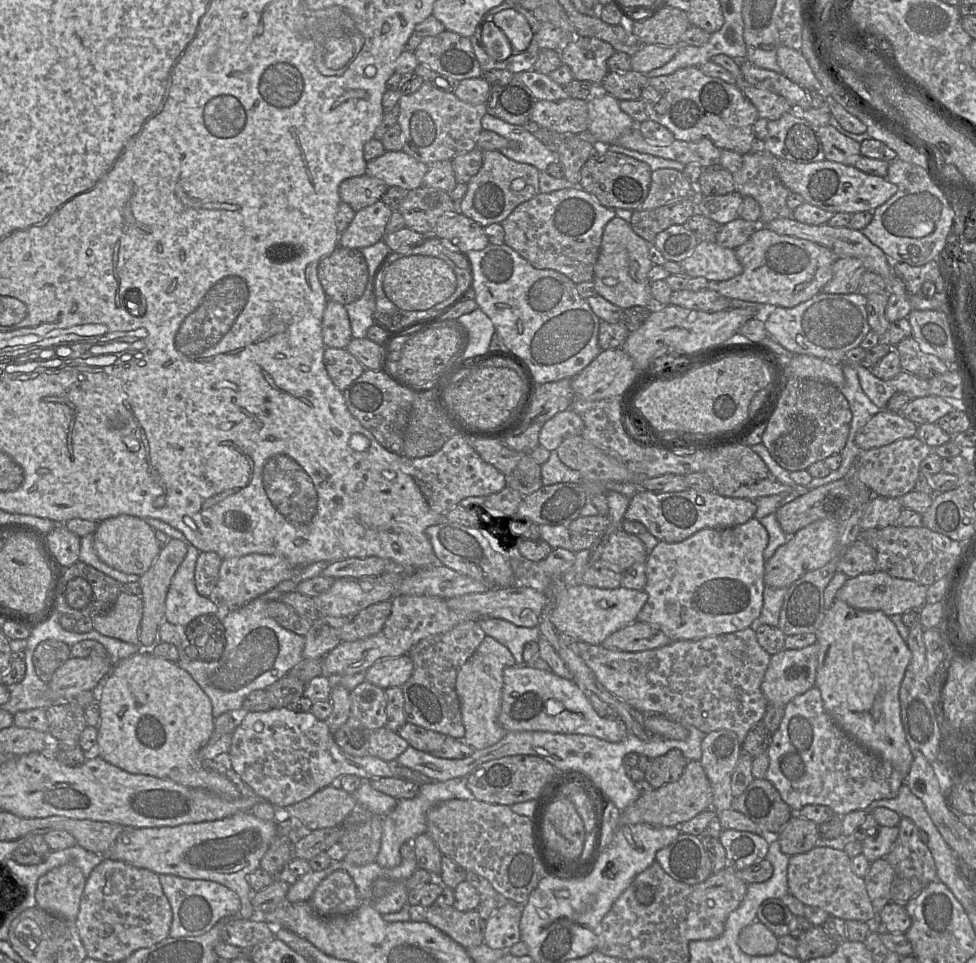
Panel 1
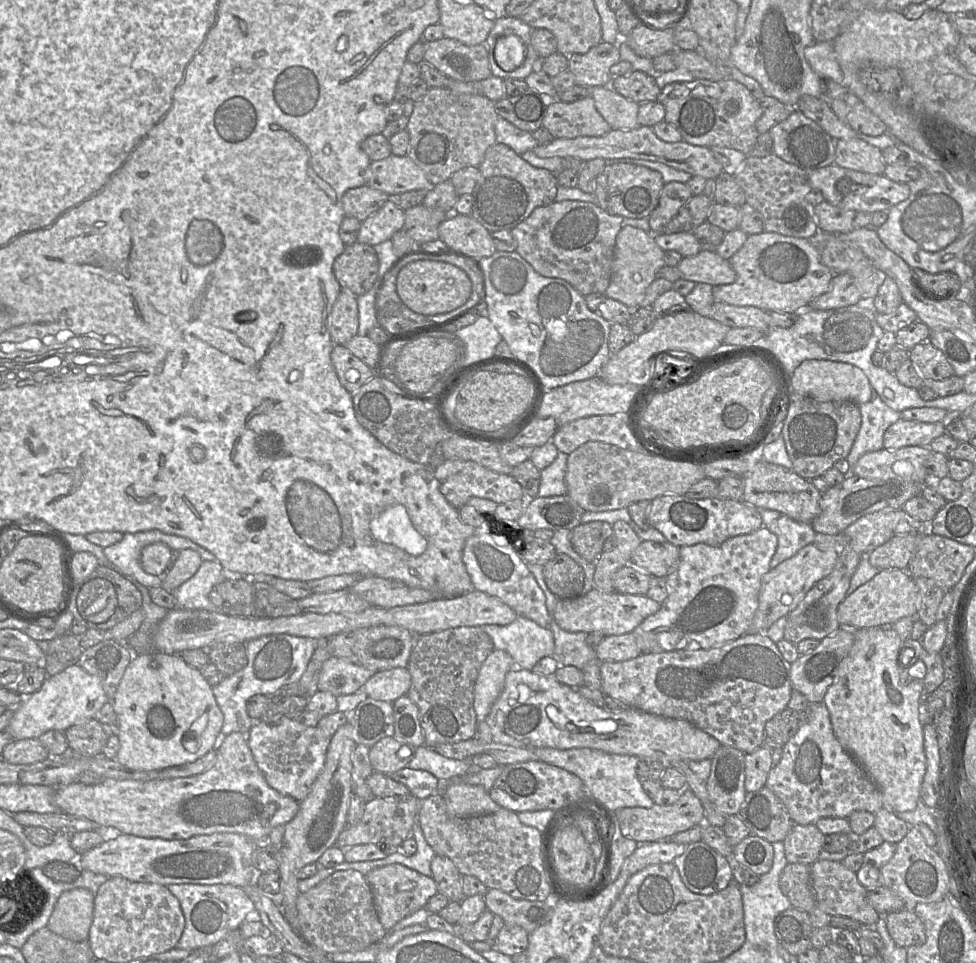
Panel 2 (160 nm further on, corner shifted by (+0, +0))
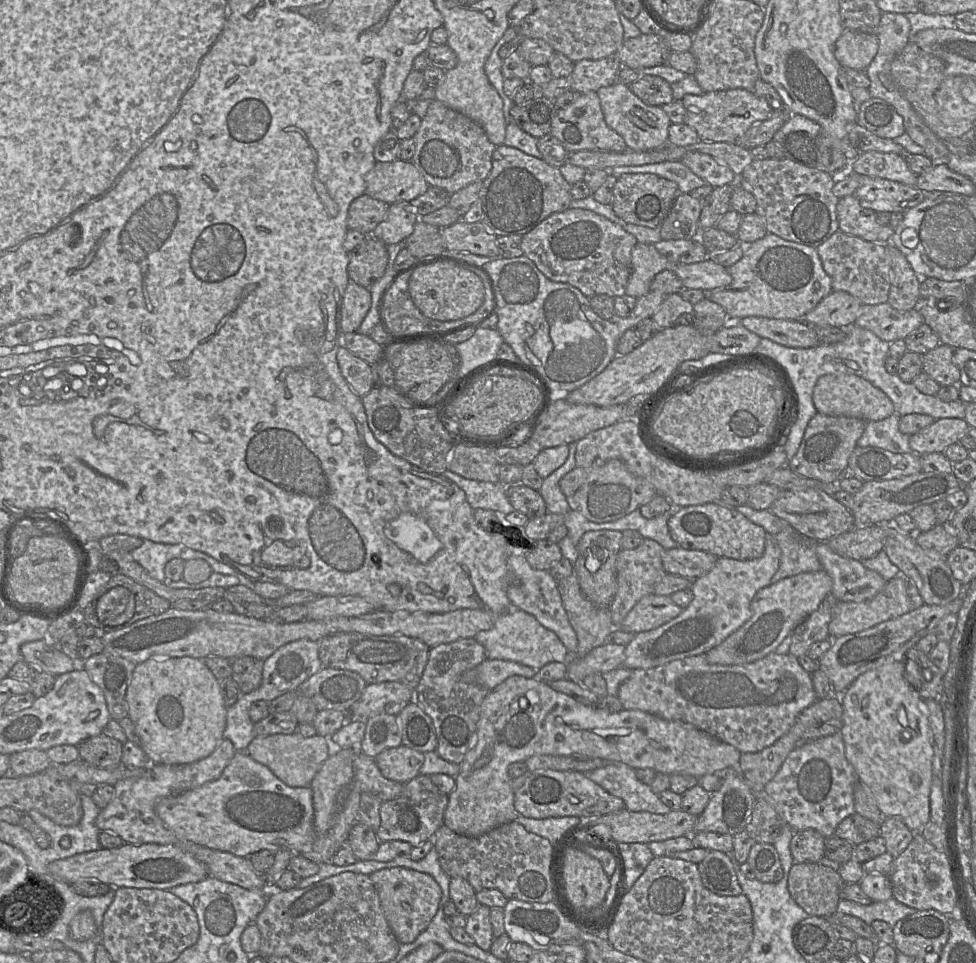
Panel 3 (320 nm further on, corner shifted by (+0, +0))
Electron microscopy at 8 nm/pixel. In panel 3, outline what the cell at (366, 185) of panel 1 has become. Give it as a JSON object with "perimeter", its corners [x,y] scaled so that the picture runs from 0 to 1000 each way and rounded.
{"perimeter":[[[375,200],[363,207],[357,217],[357,237],[381,244],[398,222],[399,212]]]}

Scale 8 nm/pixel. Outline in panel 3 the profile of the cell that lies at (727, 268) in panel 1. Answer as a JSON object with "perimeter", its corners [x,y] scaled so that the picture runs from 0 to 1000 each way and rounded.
{"perimeter":[[[727,267],[710,274],[690,275],[685,279],[697,289],[702,299],[727,302],[736,298],[744,298],[750,293],[745,279]]]}

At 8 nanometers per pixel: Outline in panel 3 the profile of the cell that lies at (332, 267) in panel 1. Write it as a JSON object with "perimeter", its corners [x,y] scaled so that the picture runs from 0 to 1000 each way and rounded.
{"perimeter":[[[375,244],[372,251],[358,263],[356,282],[359,292],[380,299],[393,285],[399,272],[398,258],[394,251]]]}

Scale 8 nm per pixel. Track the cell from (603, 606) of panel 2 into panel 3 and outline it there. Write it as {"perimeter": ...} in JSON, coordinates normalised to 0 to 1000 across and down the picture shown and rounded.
{"perimeter":[[[663,618],[643,636],[635,653],[648,657],[669,654],[694,641],[698,634],[686,619]]]}

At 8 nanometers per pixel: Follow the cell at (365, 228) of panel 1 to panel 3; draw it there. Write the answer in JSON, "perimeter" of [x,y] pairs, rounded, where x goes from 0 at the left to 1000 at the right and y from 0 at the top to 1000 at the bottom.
{"perimeter":[[[420,210],[401,212],[395,226],[385,235],[381,244],[395,253],[414,254],[429,227],[430,224]]]}

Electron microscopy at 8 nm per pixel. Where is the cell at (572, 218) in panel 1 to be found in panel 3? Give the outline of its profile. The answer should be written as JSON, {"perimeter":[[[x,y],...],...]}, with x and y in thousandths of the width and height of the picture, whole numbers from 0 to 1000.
{"perimeter":[[[582,216],[561,224],[543,241],[535,245],[534,259],[549,277],[564,291],[582,294],[592,299],[600,308],[640,306],[647,286],[648,260],[653,248],[635,234],[606,218]]]}

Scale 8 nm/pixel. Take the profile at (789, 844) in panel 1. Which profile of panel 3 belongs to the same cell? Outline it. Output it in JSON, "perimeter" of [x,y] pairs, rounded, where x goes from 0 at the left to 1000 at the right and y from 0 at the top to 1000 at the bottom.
{"perimeter":[[[834,861],[815,863],[809,882],[814,896],[839,896],[845,889],[845,869]]]}

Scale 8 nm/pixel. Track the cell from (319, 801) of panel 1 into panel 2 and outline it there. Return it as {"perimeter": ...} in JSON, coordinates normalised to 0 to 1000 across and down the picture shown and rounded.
{"perimeter":[[[238,760],[223,774],[219,794],[206,804],[153,811],[108,809],[97,815],[79,811],[57,820],[57,834],[60,843],[89,849],[127,866],[179,872],[202,867],[243,865],[252,868],[264,880],[277,875],[276,867],[280,860],[293,857],[303,847],[308,833],[286,823],[274,813],[255,777],[252,763]]]}

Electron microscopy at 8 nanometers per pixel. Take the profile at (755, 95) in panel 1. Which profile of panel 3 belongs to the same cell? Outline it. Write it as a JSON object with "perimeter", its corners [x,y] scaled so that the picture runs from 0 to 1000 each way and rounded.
{"perimeter":[[[805,112],[791,114],[787,124],[770,130],[753,150],[766,156],[775,152],[784,152],[791,145],[793,139],[802,131],[809,119],[810,117]]]}

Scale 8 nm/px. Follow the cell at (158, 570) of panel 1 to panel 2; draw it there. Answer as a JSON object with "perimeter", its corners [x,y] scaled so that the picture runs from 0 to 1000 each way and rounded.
{"perimeter":[[[188,570],[181,574],[181,579],[175,591],[166,600],[165,610],[175,616],[194,602],[203,593],[208,580],[197,570]]]}

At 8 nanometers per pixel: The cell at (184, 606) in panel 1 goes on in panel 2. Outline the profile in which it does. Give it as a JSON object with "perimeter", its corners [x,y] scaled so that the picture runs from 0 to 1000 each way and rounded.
{"perimeter":[[[208,582],[199,598],[175,615],[180,622],[180,632],[227,636],[227,631],[216,625],[214,617],[221,607],[231,602],[248,600],[252,601],[251,597],[239,597],[225,584]]]}

